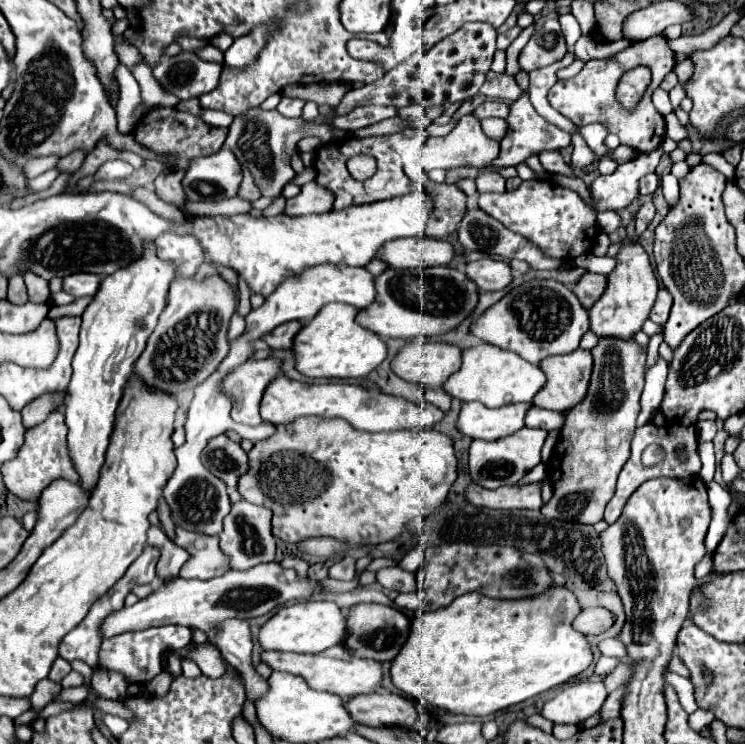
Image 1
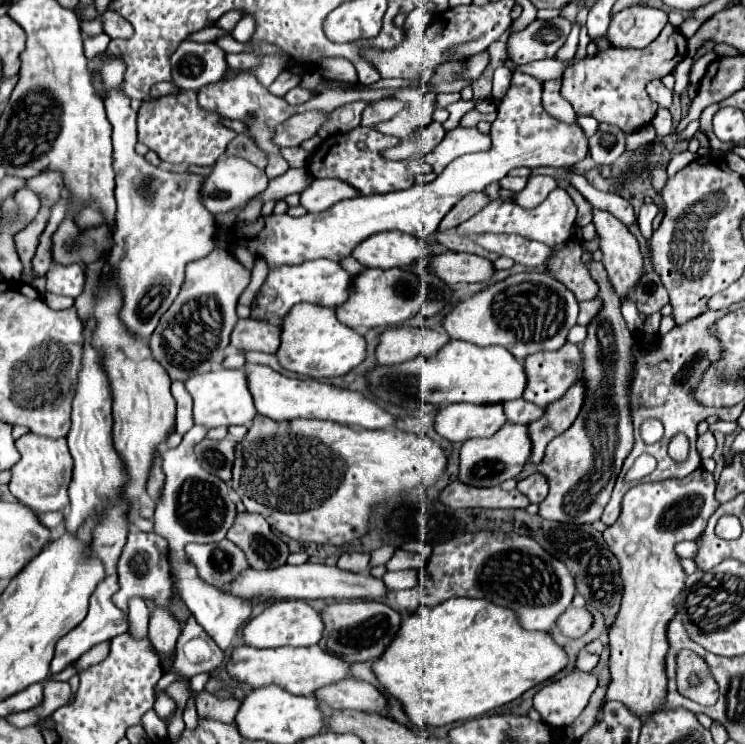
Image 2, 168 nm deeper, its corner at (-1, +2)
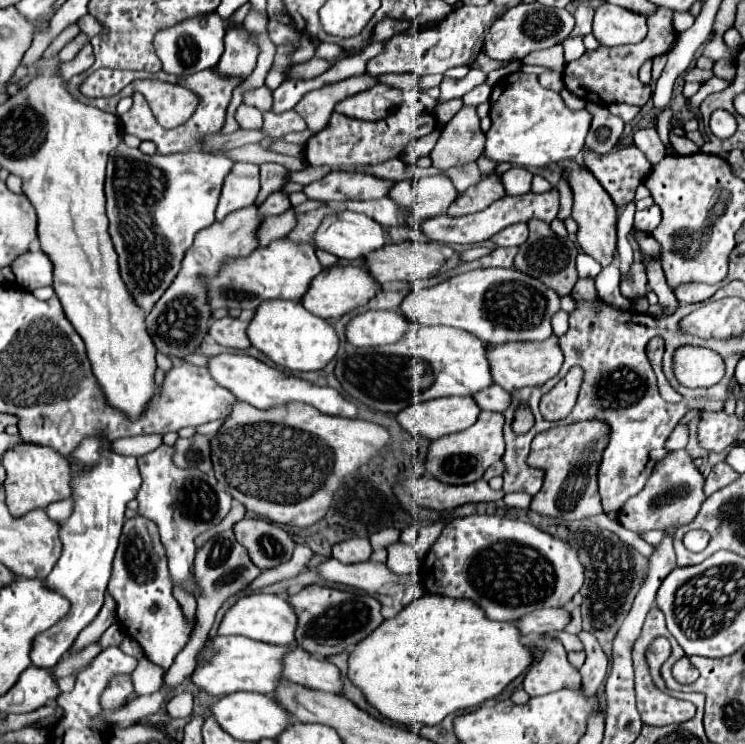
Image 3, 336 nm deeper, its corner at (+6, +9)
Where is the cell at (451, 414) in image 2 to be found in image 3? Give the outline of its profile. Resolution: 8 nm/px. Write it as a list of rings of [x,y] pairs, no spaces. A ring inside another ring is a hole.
[[[441,397],[415,403],[397,413],[397,423],[413,437],[439,439],[471,427],[477,421],[479,407],[471,397]]]

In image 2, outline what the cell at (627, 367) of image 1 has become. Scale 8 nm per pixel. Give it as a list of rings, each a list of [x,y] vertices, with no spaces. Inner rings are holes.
[[[592,256],[588,260],[588,270],[600,286],[600,298],[606,302],[604,310],[588,324],[588,338],[584,326],[574,326],[568,334],[572,344],[582,344],[584,358],[584,404],[574,420],[574,424],[554,438],[544,454],[544,460],[535,466],[528,462],[516,479],[522,480],[532,474],[544,474],[550,484],[546,500],[540,504],[540,516],[556,522],[576,522],[592,524],[600,520],[604,506],[610,500],[616,478],[622,470],[626,456],[634,446],[634,426],[632,426],[632,380],[634,380],[634,336],[626,328],[626,322],[620,314],[620,300],[612,294],[608,286],[602,262],[596,262]]]

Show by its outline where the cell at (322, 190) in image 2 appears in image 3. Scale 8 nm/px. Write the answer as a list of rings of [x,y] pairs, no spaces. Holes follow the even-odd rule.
[[[331,171],[317,183],[305,187],[309,199],[317,199],[323,203],[331,201],[351,201],[351,199],[381,199],[391,191],[393,183],[355,171]]]

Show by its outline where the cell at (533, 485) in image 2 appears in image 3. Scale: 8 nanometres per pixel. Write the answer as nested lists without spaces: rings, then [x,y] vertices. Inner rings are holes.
[[[577,301],[575,311],[569,315],[569,331],[559,337],[559,347],[565,353],[565,363],[561,367],[558,375],[541,385],[541,387],[523,387],[519,391],[511,393],[511,405],[503,411],[505,415],[505,425],[503,425],[503,437],[505,437],[505,453],[503,453],[503,463],[505,463],[505,473],[503,473],[503,491],[513,493],[513,491],[523,491],[529,495],[535,495],[541,485],[545,471],[537,467],[529,467],[525,463],[527,453],[533,437],[539,431],[545,431],[553,427],[555,423],[545,421],[539,413],[539,399],[541,395],[553,388],[567,373],[571,367],[579,365],[583,369],[583,383],[579,389],[577,403],[573,411],[565,417],[563,423],[577,423],[577,421],[589,421],[589,419],[599,419],[609,425],[609,443],[603,451],[603,459],[599,463],[597,471],[597,481],[599,481],[599,495],[603,503],[603,511],[619,511],[621,505],[635,493],[641,491],[645,481],[649,479],[653,467],[669,455],[665,451],[665,439],[669,437],[669,431],[687,415],[687,411],[695,407],[703,409],[713,409],[719,411],[723,409],[723,399],[727,393],[727,381],[725,377],[703,391],[693,391],[693,393],[683,393],[681,403],[667,403],[661,399],[657,391],[657,381],[653,375],[651,365],[647,363],[645,357],[645,345],[651,337],[661,335],[665,339],[665,359],[673,355],[673,351],[681,345],[713,345],[713,341],[707,339],[693,339],[687,333],[681,333],[679,321],[687,317],[691,311],[695,311],[695,305],[681,305],[677,309],[677,315],[671,317],[653,317],[645,313],[635,313],[635,311],[623,311],[617,307],[607,305],[605,301]],[[517,401],[527,401],[527,405],[533,409],[535,415],[535,425],[525,433],[525,435],[515,435],[511,431],[511,421],[513,421],[513,411],[517,409]]]

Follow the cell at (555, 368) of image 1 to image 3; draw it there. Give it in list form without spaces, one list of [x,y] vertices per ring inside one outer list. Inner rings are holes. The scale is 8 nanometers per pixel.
[[[551,335],[545,341],[513,341],[501,345],[487,345],[487,361],[493,383],[505,391],[517,391],[527,385],[543,385],[553,379],[563,365],[563,351],[559,349],[557,335]]]

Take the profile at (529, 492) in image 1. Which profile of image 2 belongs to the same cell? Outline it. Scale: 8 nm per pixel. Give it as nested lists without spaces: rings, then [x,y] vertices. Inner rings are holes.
[[[454,480],[444,488],[440,502],[450,508],[526,508],[530,504],[520,490],[504,492],[500,486],[472,488],[460,480]]]

